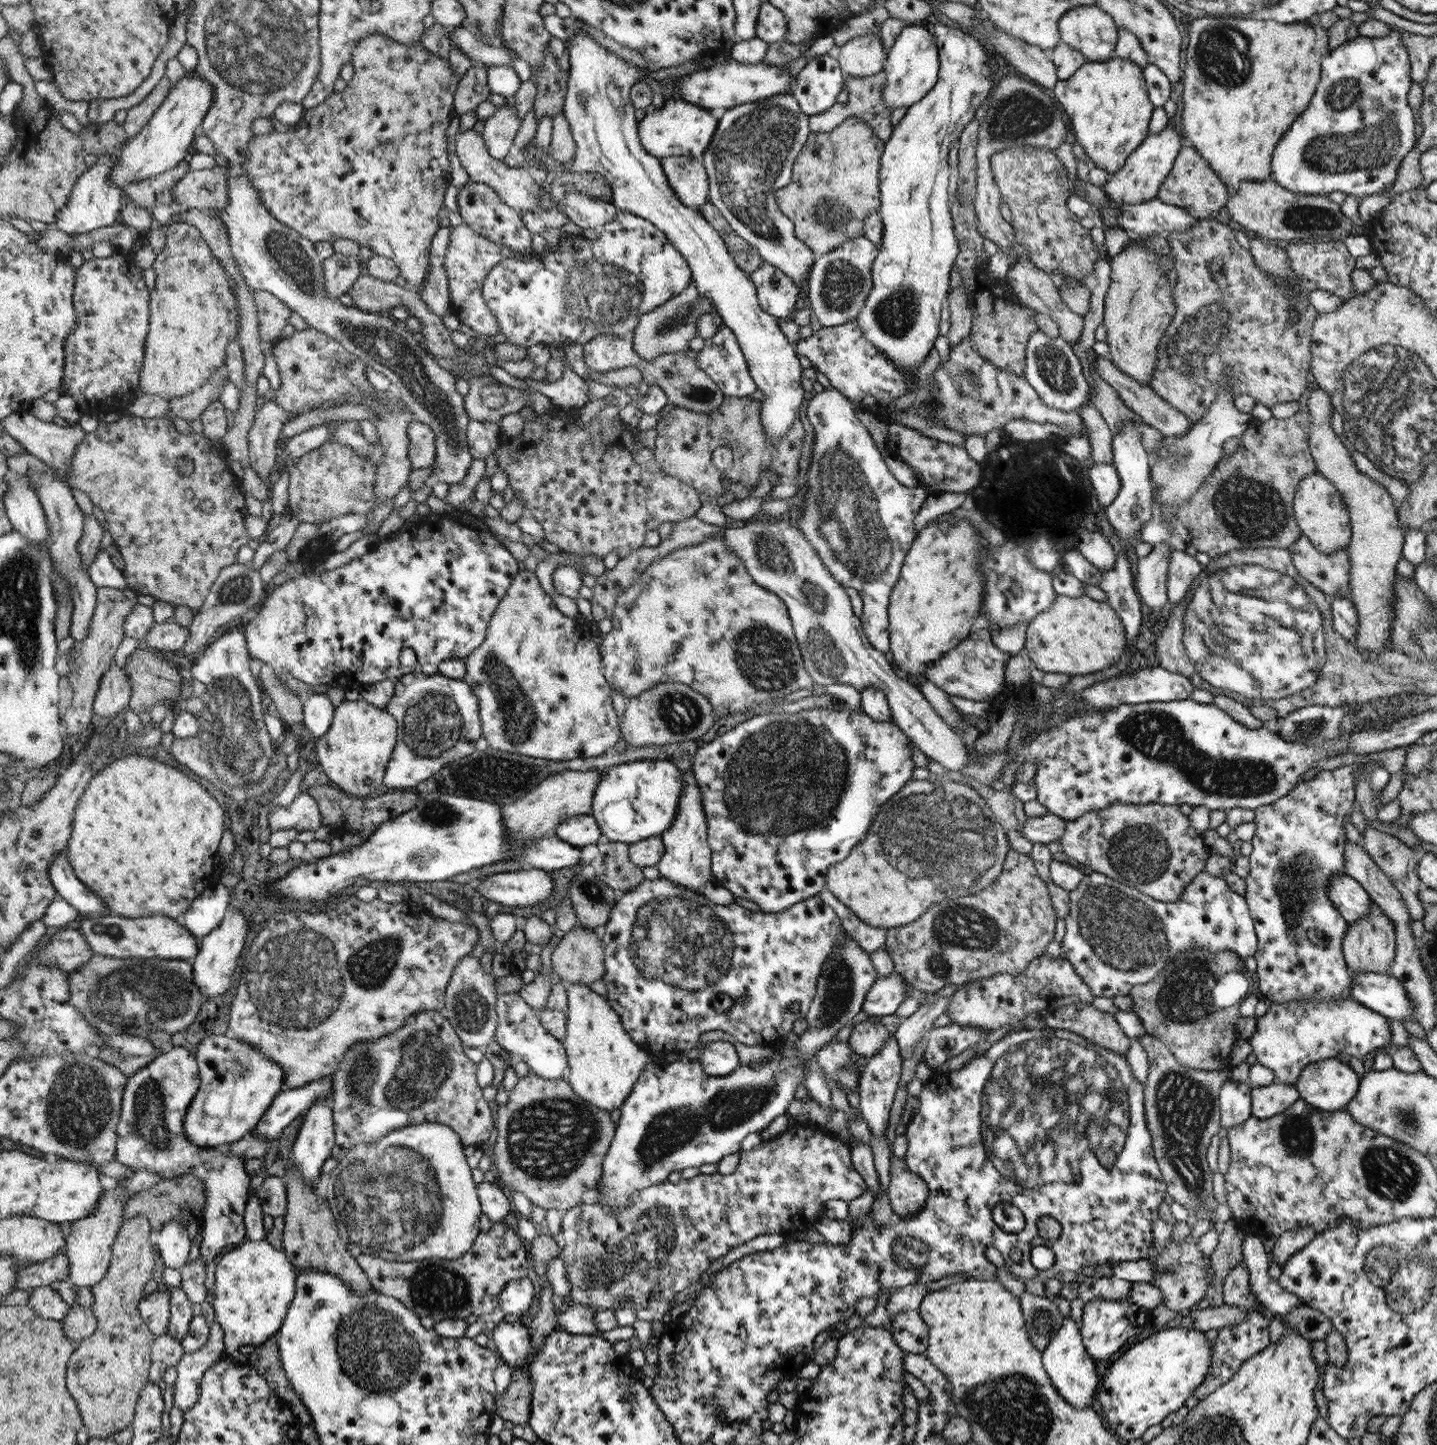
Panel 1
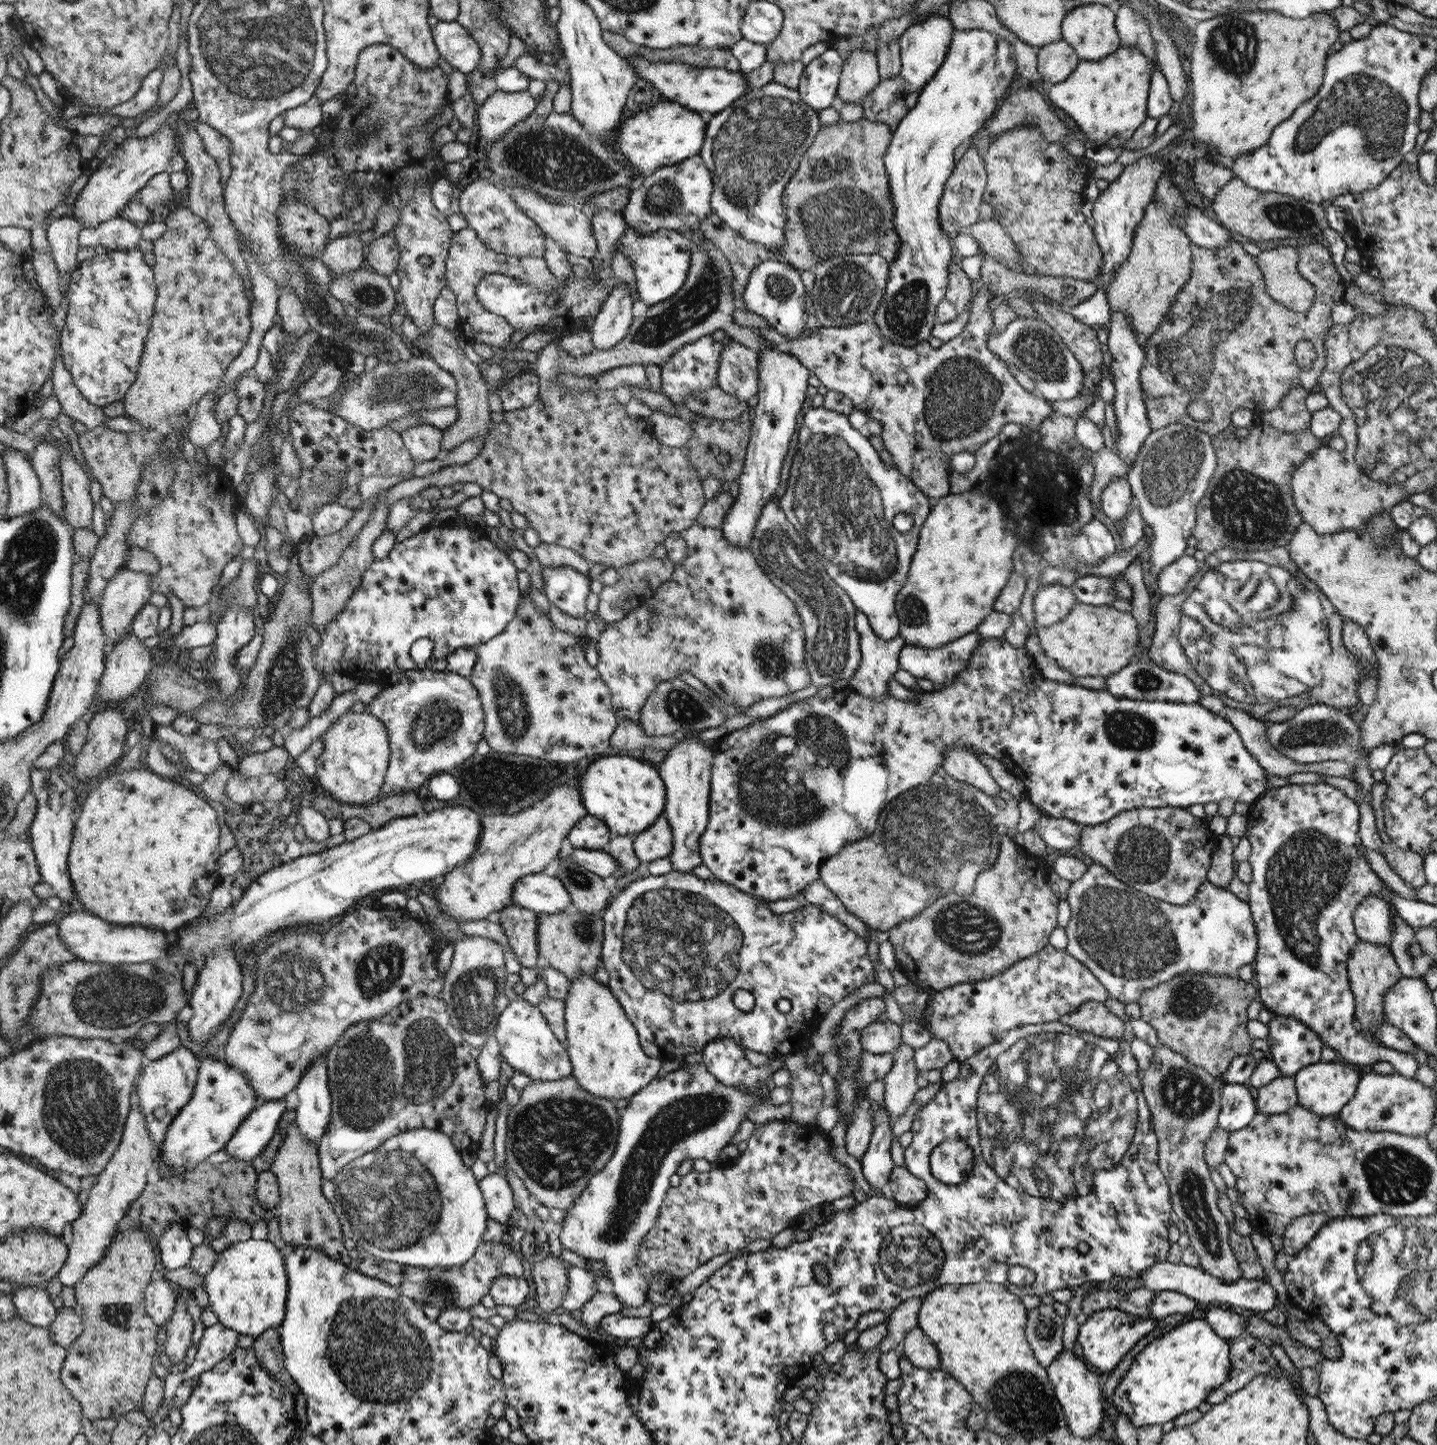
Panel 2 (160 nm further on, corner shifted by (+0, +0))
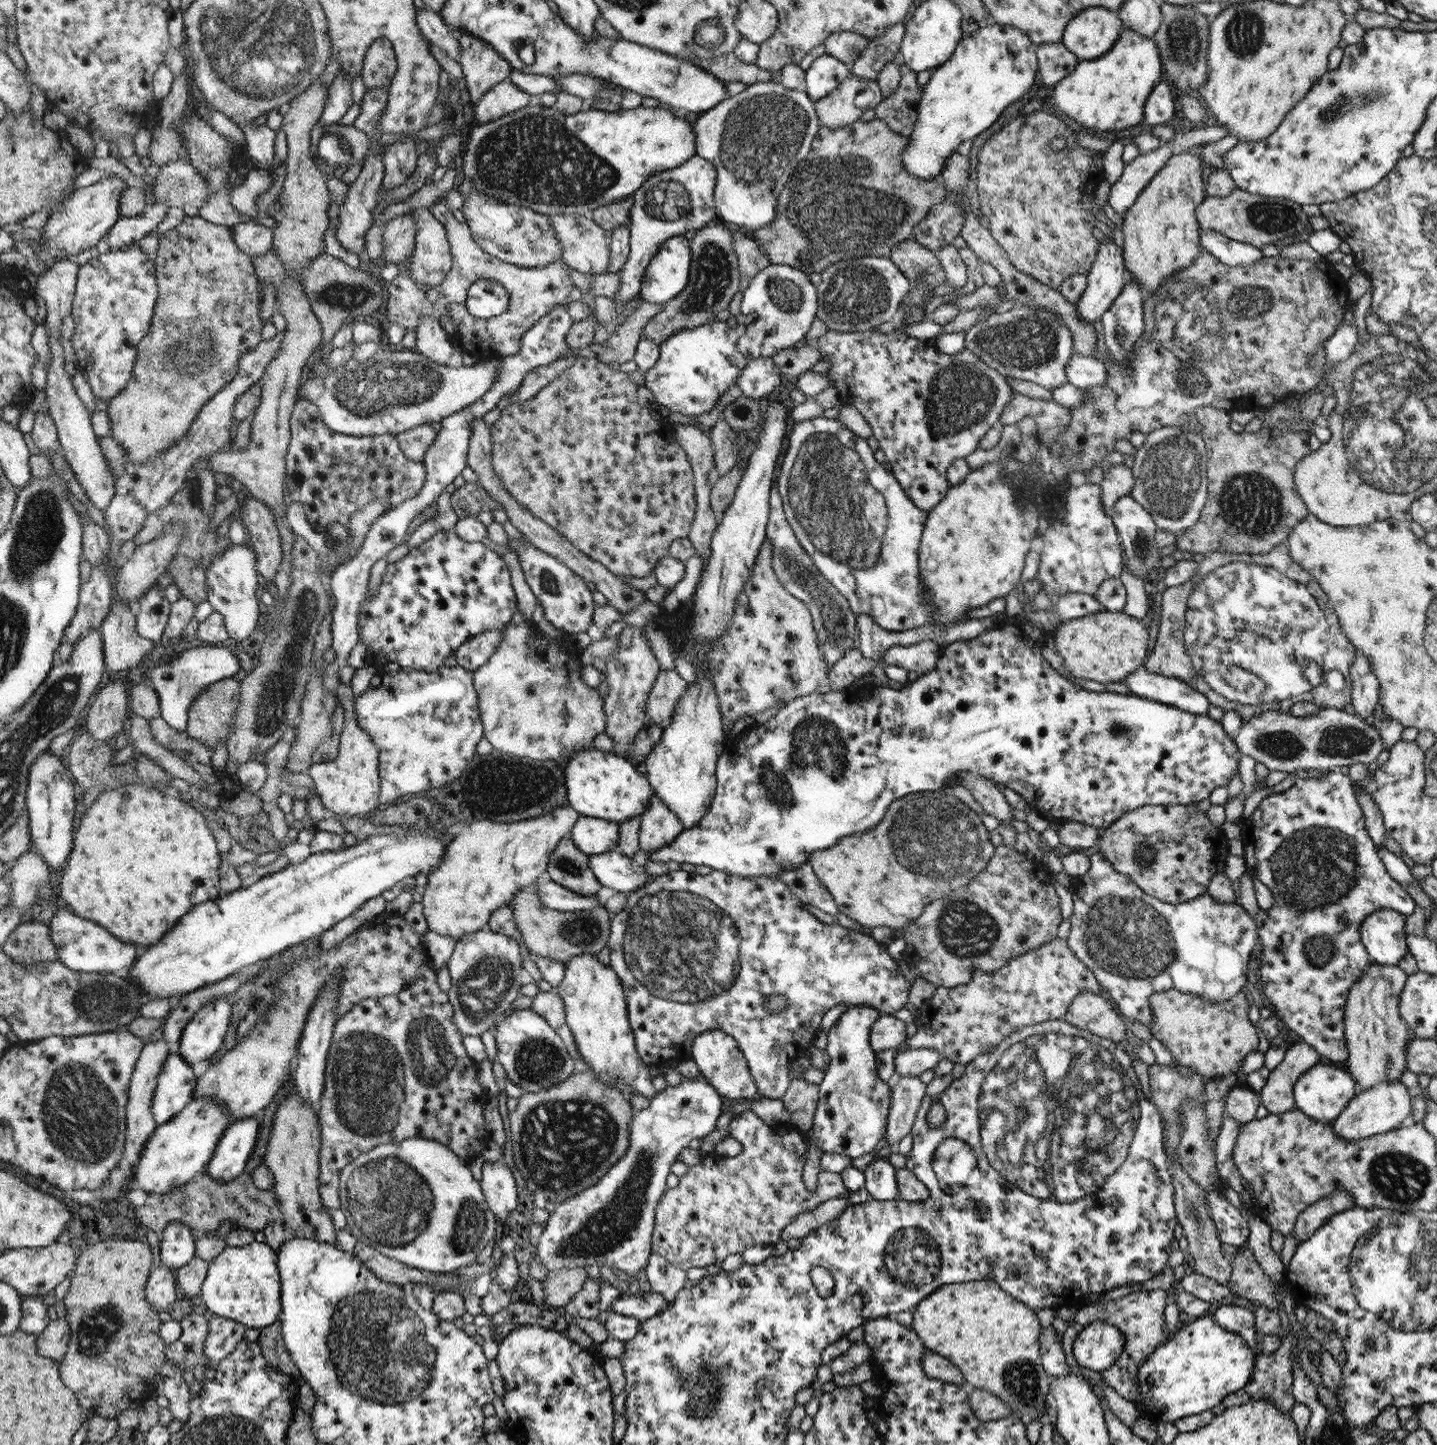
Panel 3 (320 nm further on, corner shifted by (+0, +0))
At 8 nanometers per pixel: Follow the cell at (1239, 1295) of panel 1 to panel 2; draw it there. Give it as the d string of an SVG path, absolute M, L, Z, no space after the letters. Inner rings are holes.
M1159 1042L1142 1085L1158 1137L1158 1164L1169 1187L1171 1208L1186 1225L1189 1246L1198 1255L1205 1273L1225 1283L1236 1282L1242 1278L1242 1272L1229 1244L1230 1225L1218 1208L1218 1190L1204 1158L1206 1141L1217 1127L1223 1079L1190 1064L1188 1059Z

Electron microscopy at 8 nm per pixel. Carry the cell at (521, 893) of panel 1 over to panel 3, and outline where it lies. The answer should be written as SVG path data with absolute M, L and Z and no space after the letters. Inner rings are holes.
M554 880L536 888L536 892L548 908L558 909L560 912L592 910L599 906L599 903L602 903L598 895L584 896L571 889L564 888L561 884L556 884Z

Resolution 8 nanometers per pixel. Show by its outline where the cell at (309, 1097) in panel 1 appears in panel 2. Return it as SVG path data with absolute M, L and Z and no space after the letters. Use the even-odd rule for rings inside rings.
M282 1099L268 1100L255 1108L224 1148L232 1159L251 1162L274 1136L274 1130L286 1110Z

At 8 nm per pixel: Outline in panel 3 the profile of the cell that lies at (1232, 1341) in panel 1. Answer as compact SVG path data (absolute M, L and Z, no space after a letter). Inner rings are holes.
M1290 1327L1289 1332L1281 1339L1279 1348L1274 1354L1260 1355L1257 1353L1255 1358L1255 1374L1252 1375L1249 1383L1244 1388L1229 1394L1221 1404L1225 1407L1240 1406L1251 1400L1257 1400L1257 1398L1265 1398L1265 1400L1270 1400L1281 1412L1291 1412L1295 1405L1295 1396L1293 1395L1292 1389L1292 1364L1290 1359L1292 1339L1293 1334Z

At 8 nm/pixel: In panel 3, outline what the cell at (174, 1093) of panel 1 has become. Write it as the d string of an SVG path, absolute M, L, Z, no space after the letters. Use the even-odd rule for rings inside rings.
M178 1053L167 1058L159 1078L151 1113L157 1125L174 1118L195 1096L197 1070Z

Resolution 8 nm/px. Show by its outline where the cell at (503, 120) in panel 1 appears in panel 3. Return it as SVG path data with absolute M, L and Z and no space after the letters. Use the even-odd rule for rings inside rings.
M510 79L495 84L474 105L476 122L490 122L516 112L528 104L529 98L530 94L522 92Z

